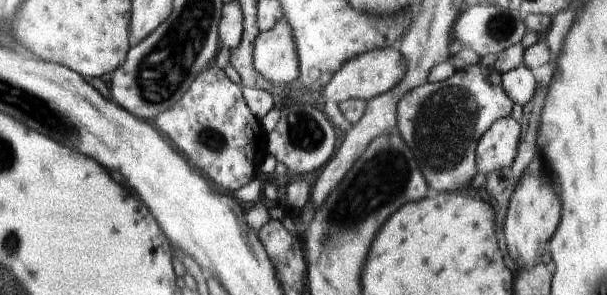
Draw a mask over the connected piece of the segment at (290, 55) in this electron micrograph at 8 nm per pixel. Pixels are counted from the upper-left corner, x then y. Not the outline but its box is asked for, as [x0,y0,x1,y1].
[254,21,300,86]

